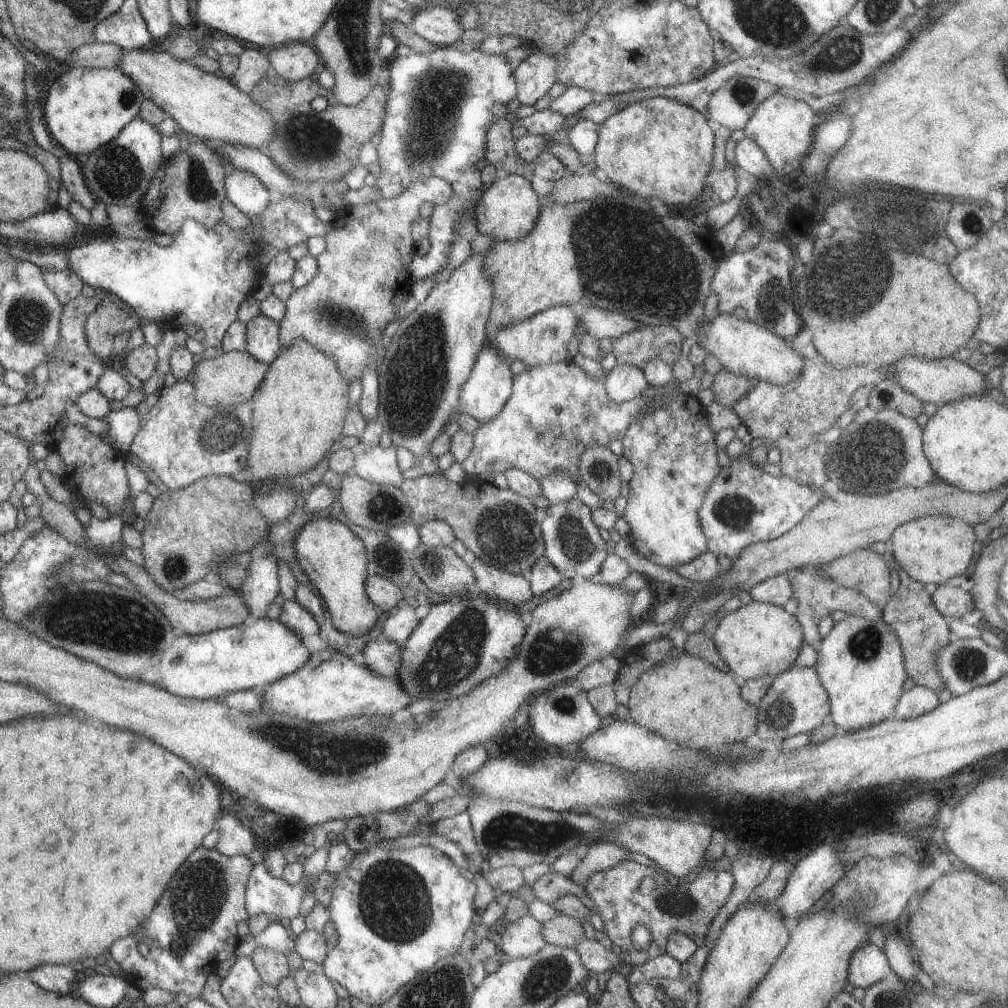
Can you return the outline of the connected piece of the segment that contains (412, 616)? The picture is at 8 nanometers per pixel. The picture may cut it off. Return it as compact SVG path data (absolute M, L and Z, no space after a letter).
M413 606L394 610L381 626L381 638L402 646L419 623Z

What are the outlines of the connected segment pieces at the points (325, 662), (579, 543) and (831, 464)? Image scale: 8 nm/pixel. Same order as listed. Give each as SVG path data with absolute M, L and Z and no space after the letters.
M332 650L314 651L297 671L287 674L261 690L262 711L288 715L308 722L320 723L370 715L392 715L414 700L402 687L397 676L383 677L358 663L354 658Z
M574 496L569 501L550 504L546 511L546 518L539 524L545 542L545 558L563 574L564 579L588 579L596 574L609 554L606 552L606 541L601 536L601 529L592 522L592 510Z
M868 406L860 410L856 418L844 428L842 436L828 446L827 475L840 489L863 495L881 495L900 487L917 489L936 479L923 451L923 428L916 423L916 419L904 416L894 409L875 411Z

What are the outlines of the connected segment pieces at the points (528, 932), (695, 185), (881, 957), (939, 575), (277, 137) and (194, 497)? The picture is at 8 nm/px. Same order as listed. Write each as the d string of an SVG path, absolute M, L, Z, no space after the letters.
M527 914L500 930L496 938L497 947L510 959L532 956L547 943L541 934L542 925Z
M666 97L642 99L607 118L599 124L598 132L592 168L616 186L647 199L660 198L668 206L690 204L702 192L709 192L705 178L711 170L715 134L708 125L707 116L693 106Z
M874 943L862 945L849 962L847 968L848 984L866 990L892 972L887 956Z
M942 515L920 517L893 530L888 540L898 569L922 583L944 584L950 578L969 573L977 553L974 552L974 529L964 521Z
M276 74L263 76L249 92L250 98L267 110L274 121L274 136L265 144L263 151L290 178L301 181L342 180L352 168L360 164L358 154L362 144L370 141L381 129L389 91L387 74L384 79L384 84L374 85L360 102L355 105L343 105L336 100L332 89L321 87L317 81L309 78L291 83Z
M226 475L202 477L192 484L171 491L160 493L153 502L153 507L145 517L141 552L144 556L143 568L163 591L171 593L197 580L207 578L211 564L218 557L231 557L236 553L249 551L254 545L267 538L270 522L253 505L254 490L249 484L234 481Z

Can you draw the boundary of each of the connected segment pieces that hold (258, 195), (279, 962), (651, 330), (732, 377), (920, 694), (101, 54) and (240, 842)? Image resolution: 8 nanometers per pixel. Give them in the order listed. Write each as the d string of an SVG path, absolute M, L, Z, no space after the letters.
M238 169L225 177L224 188L227 200L249 218L262 214L274 197L257 176Z
M257 947L250 958L260 975L260 978L270 986L277 984L291 974L288 967L287 953L275 951L268 947Z
M644 325L632 332L619 336L618 339L614 339L611 351L615 354L618 362L636 365L642 370L646 361L656 357L660 357L664 362L672 366L681 357L681 344L683 341L684 338L682 338L681 332L678 332L674 327Z
M723 368L714 375L711 390L715 396L715 402L720 403L726 408L732 409L745 394L748 394L756 380L750 377L734 374L728 369Z
M915 685L911 690L902 693L898 704L894 707L892 718L913 719L934 710L939 704L937 692Z
M95 40L94 42L82 45L80 48L73 50L64 62L66 62L71 68L116 67L123 52L124 49L118 45L101 43Z
M222 814L216 819L215 828L219 832L216 849L223 855L246 855L254 850L254 838L248 827L234 815Z

